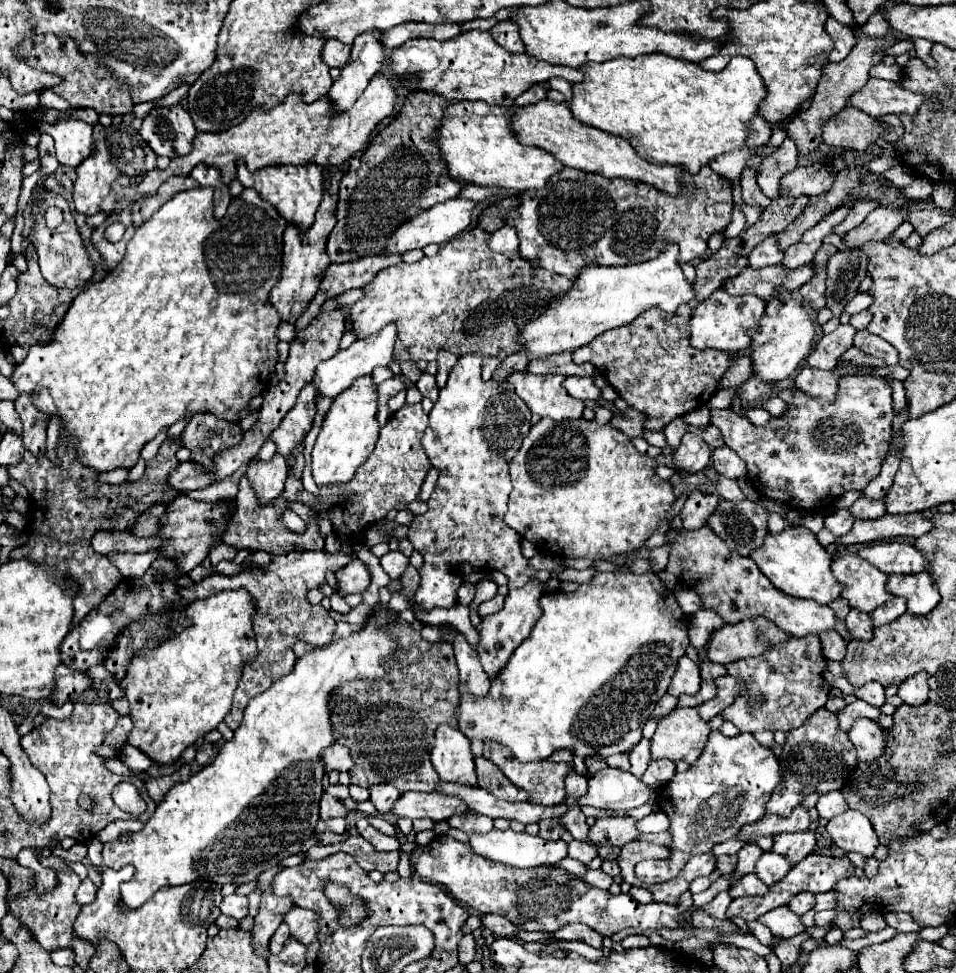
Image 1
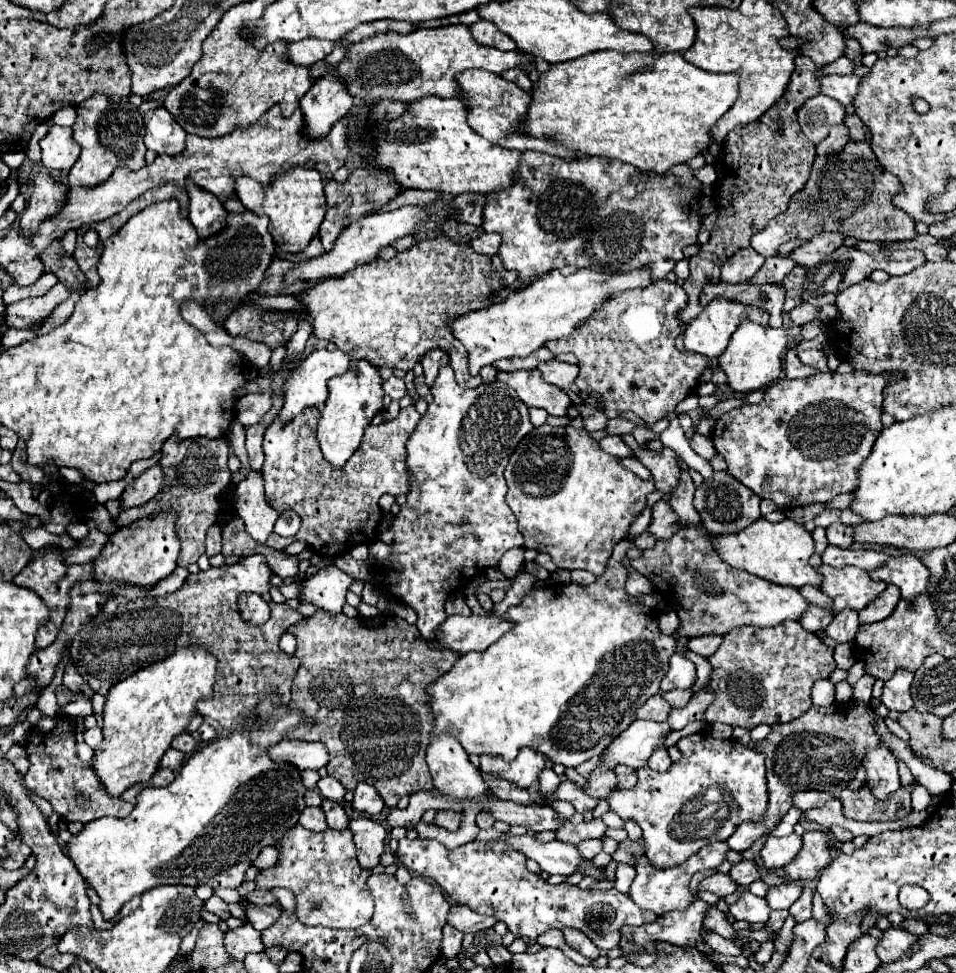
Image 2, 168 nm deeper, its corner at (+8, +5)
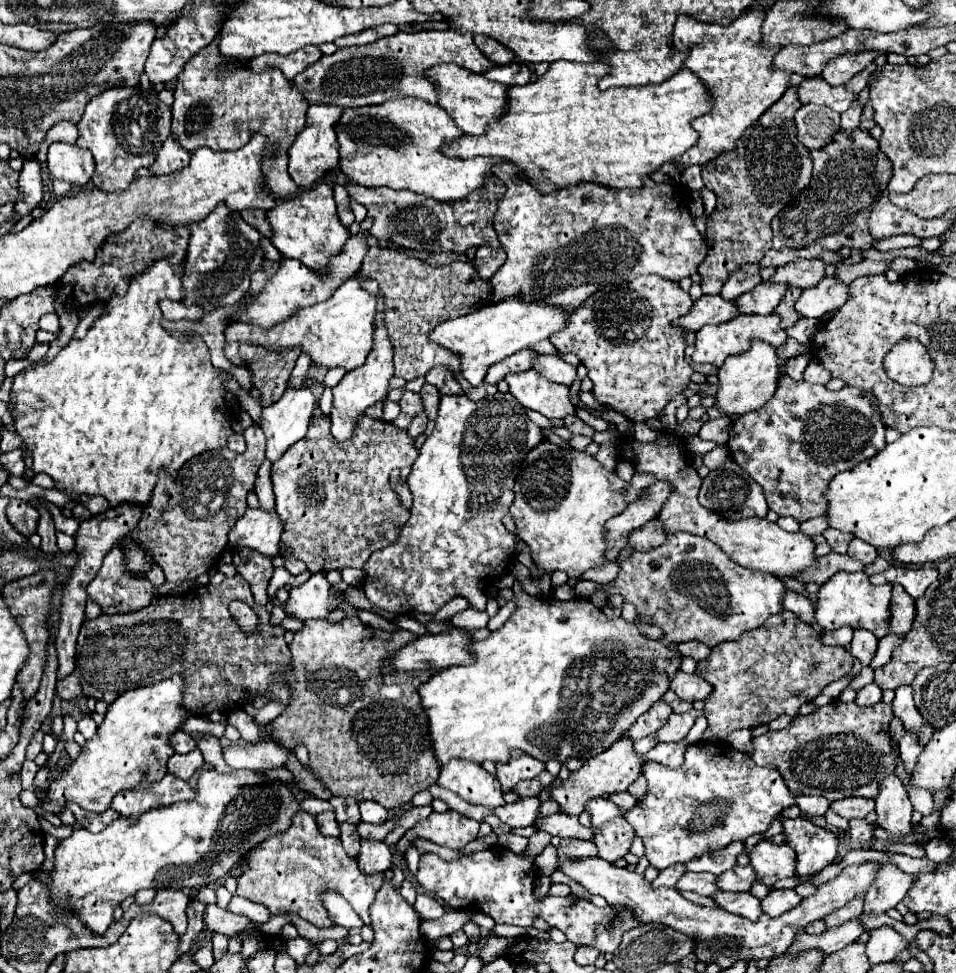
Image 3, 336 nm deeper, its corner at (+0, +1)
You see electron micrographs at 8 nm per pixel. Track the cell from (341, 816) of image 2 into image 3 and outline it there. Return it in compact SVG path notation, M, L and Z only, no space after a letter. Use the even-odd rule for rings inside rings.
M344 822L344 824L340 824L340 832L342 832L340 840L342 840L342 846L344 846L346 854L350 858L356 858L358 852L360 852L360 836L356 832L356 826Z

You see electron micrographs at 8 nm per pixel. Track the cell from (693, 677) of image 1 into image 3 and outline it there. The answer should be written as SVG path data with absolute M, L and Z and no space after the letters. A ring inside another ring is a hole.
M676 672L676 676L670 682L670 690L676 692L686 702L694 702L694 700L704 700L712 688L706 680L702 680L696 674Z

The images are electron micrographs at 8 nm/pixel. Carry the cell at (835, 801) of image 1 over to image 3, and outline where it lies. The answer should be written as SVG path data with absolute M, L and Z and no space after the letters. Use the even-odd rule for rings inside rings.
M796 796L796 804L804 816L824 816L830 806L824 796Z

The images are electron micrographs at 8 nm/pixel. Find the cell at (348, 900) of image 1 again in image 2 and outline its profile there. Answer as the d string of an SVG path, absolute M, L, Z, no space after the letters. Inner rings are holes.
M298 824L276 848L280 850L278 864L268 870L260 870L256 876L258 890L270 890L284 886L296 894L296 916L308 926L328 926L328 928L360 928L366 924L374 910L374 900L366 888L368 870L360 868L356 860L356 848L352 842L350 828L346 830L324 830L310 832Z

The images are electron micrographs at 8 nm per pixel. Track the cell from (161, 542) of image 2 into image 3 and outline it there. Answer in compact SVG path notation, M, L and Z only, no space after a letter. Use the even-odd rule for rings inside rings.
M116 546L110 550L110 554L104 558L102 568L98 570L96 578L88 584L88 598L96 602L102 608L102 614L126 614L126 612L138 612L152 600L152 584L150 580L142 576L130 576L124 568L124 556L122 550Z

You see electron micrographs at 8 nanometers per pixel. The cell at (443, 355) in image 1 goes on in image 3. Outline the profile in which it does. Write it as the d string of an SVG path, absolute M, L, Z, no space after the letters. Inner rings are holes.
M436 366L436 368L432 368L424 378L426 378L428 384L434 384L434 386L438 388L440 396L446 396L446 394L460 396L460 394L462 394L462 388L460 388L460 384L454 380L452 370L446 368L446 366Z

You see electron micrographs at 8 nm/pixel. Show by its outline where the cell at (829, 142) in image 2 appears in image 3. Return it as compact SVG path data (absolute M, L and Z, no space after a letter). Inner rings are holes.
M856 98L854 104L850 106L850 110L846 114L842 114L842 130L856 128L860 124L860 116L862 116L862 106L860 106L860 102Z

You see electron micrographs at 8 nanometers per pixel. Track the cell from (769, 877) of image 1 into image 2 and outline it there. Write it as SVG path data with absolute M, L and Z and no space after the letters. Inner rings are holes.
M744 860L744 862L738 862L732 866L730 876L734 876L734 880L738 880L740 886L750 886L754 880L760 878L760 872L758 872L758 866L754 860Z

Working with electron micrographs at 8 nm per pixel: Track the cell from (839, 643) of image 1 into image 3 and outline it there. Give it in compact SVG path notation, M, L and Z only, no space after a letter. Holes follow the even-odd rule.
M786 590L782 600L784 600L782 604L784 604L786 610L792 610L796 616L806 620L808 624L812 622L812 618L814 618L814 606L812 606L812 602L806 596L802 596L802 594L794 592L794 590Z

